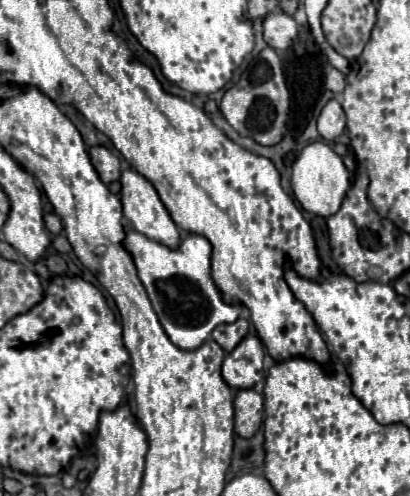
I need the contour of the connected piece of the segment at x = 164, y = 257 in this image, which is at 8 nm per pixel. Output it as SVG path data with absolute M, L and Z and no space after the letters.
M124 228L124 232L126 238L122 246L132 256L138 278L144 284L154 312L172 344L182 350L194 350L206 340L206 336L210 336L218 324L238 320L240 306L224 302L220 290L210 278L212 246L206 238L200 234L188 234L176 248L170 248L136 232L134 228Z

